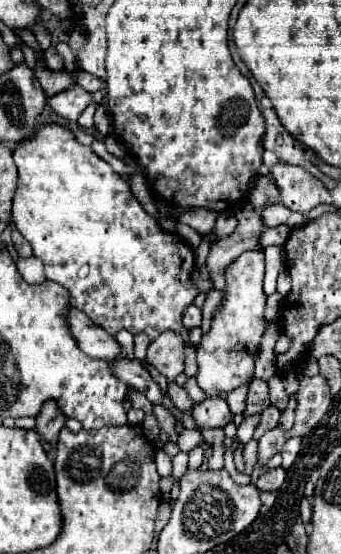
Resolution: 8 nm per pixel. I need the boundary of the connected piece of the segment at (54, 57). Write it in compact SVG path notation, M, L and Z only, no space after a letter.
M50 46L48 50L44 50L44 58L46 58L46 64L48 64L50 70L62 70L62 68L64 68L62 58L60 58L60 54L56 52L54 46Z

